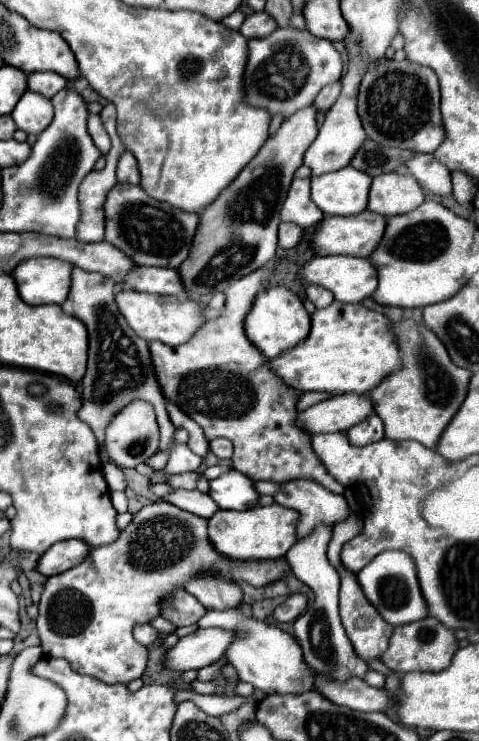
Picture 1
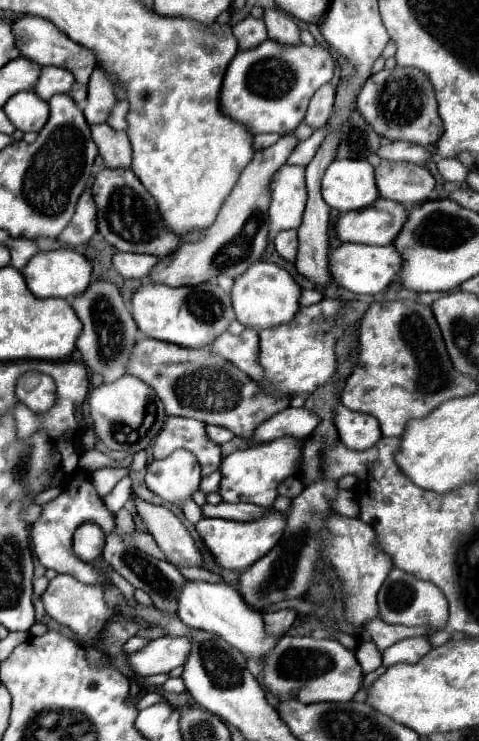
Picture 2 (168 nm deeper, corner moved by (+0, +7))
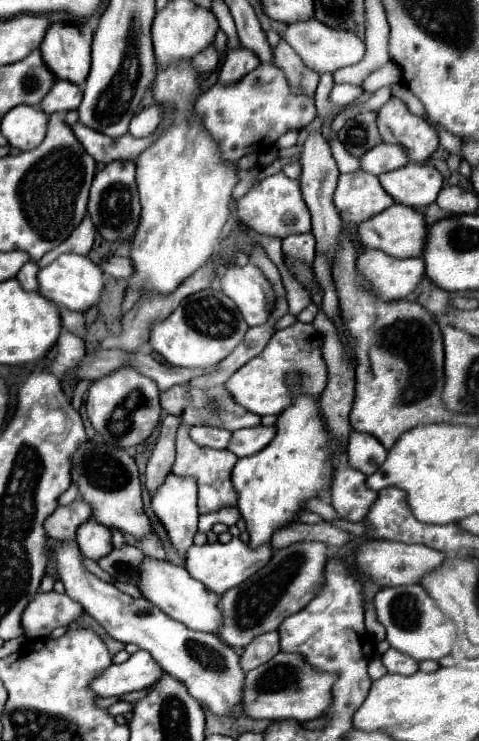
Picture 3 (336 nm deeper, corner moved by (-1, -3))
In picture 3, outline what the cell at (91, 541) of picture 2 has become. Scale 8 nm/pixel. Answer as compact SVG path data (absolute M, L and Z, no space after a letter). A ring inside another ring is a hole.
M89 520L77 528L77 544L85 558L101 560L113 550L111 532L97 520Z

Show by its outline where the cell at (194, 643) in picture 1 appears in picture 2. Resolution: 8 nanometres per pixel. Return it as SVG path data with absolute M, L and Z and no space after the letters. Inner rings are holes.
M164 636L148 642L142 650L128 656L128 666L138 676L168 674L172 668L182 666L192 642L182 636Z

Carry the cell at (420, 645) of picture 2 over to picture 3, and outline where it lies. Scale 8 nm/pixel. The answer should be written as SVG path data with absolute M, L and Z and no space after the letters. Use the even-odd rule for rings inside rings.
M389 648L383 656L383 666L387 668L389 674L415 674L419 670L419 662L409 656L409 654L403 654L395 648Z

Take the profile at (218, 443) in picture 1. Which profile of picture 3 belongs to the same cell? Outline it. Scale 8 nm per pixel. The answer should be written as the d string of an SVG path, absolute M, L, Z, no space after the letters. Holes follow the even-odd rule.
M193 426L191 428L191 438L201 446L225 450L229 440L231 440L231 432L221 430L221 428L209 428L209 426Z

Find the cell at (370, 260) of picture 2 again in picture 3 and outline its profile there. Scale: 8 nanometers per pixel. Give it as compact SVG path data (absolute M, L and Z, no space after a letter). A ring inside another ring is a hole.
M363 250L355 262L357 272L381 300L401 300L411 294L423 278L421 258L393 258L379 250Z

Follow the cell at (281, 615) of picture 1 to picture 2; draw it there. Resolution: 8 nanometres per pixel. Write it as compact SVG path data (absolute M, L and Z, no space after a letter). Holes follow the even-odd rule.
M276 610L276 612L266 612L264 614L264 626L268 636L280 638L288 632L288 628L294 624L296 612L294 610Z

